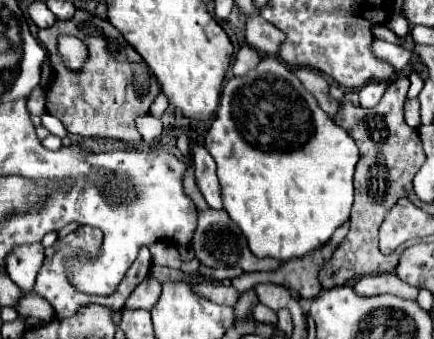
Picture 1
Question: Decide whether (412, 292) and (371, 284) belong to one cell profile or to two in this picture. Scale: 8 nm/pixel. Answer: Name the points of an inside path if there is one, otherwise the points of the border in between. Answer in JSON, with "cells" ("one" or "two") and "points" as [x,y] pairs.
{"cells":"one","points":[[392,286]]}

